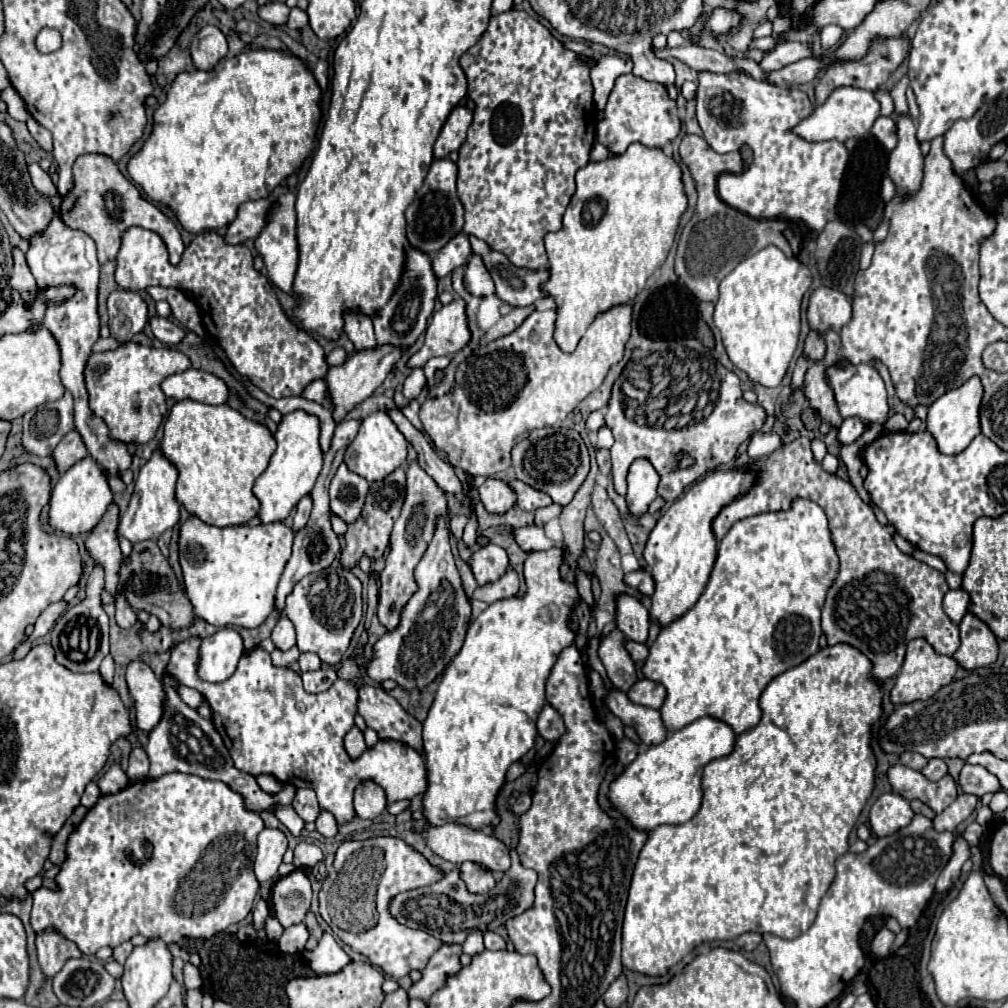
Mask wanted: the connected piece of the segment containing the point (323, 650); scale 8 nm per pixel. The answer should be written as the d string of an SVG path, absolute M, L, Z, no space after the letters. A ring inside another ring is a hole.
M326 569L322 573L310 573L296 583L292 595L286 599L286 617L294 623L298 635L298 649L302 653L316 653L322 663L334 667L342 661L352 635L362 619L362 583L350 569Z

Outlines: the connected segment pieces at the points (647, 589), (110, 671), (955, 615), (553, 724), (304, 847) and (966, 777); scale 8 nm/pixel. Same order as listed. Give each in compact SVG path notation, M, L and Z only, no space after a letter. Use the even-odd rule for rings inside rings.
M638 569L634 573L628 573L624 577L624 583L628 587L638 589L642 595L652 595L654 593L654 579L652 579L652 575L646 569Z
M108 655L102 665L100 665L100 677L106 685L112 685L112 679L114 679L114 659Z
M950 589L946 595L944 595L944 613L952 619L952 623L960 623L962 617L966 615L966 607L968 607L968 601L970 601L970 595L966 595L964 589Z
M544 705L542 713L538 715L536 727L538 727L538 733L540 733L546 741L550 741L550 743L558 741L560 735L562 735L562 731L564 731L562 719L560 719L558 711L554 711L554 707L550 707L550 705Z
M300 841L294 849L294 867L300 869L300 867L314 867L316 863L322 861L322 851L318 845L314 843L306 843L306 841Z
M964 765L960 771L958 785L962 793L972 793L978 797L982 797L984 793L1000 791L998 779L994 779L994 775L990 775L984 767L978 767L978 765Z

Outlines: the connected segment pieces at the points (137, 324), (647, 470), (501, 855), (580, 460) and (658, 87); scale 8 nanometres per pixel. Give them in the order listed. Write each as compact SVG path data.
M116 289L108 297L108 327L110 335L118 341L130 341L140 333L148 321L148 307L134 291Z
M644 457L636 459L628 469L628 495L626 503L634 515L644 515L648 511L648 505L656 499L660 475L652 467L652 463Z
M446 823L446 825L440 825L440 827L426 825L420 831L420 835L424 837L426 845L436 855L440 855L442 859L446 859L446 861L450 861L454 865L460 865L464 861L474 861L474 863L484 865L490 871L508 871L510 869L510 853L508 853L508 847L500 839L496 839L494 835L490 835L488 831L472 829L472 827L458 825L458 823Z
M544 427L532 431L524 441L520 441L512 449L512 469L516 479L524 481L526 485L538 491L544 491L546 495L552 497L554 503L564 507L572 501L574 493L584 483L590 471L590 459L580 433L566 427L558 427L558 429Z
M632 73L620 75L616 79L616 85L609 95L603 115L604 119L600 120L596 127L596 141L608 147L614 155L622 155L632 143L662 149L680 133L678 109L676 103L668 97L666 87L662 83L652 83Z

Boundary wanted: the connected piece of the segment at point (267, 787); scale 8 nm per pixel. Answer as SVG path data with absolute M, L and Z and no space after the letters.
M258 775L256 781L266 793L278 793L282 789L282 785L274 779L274 775Z

